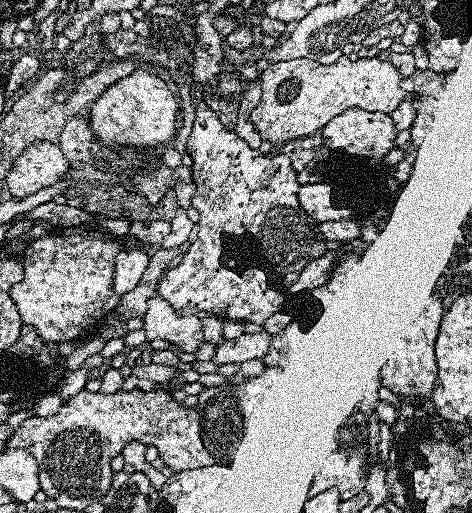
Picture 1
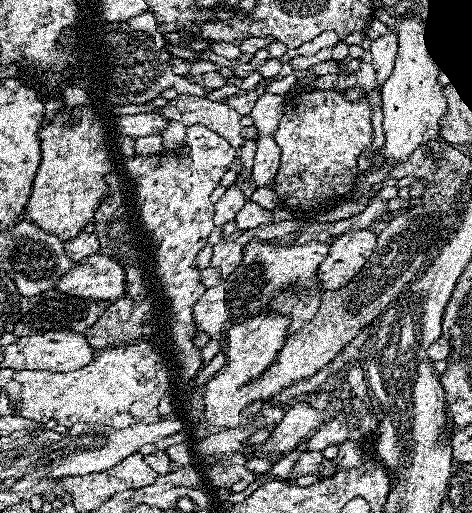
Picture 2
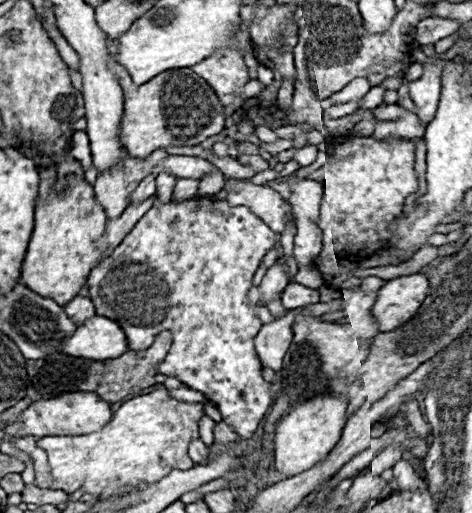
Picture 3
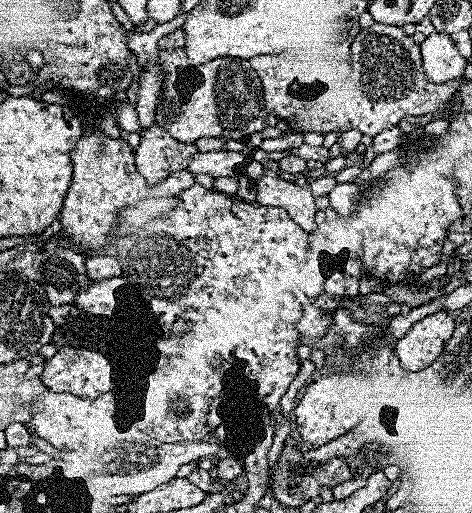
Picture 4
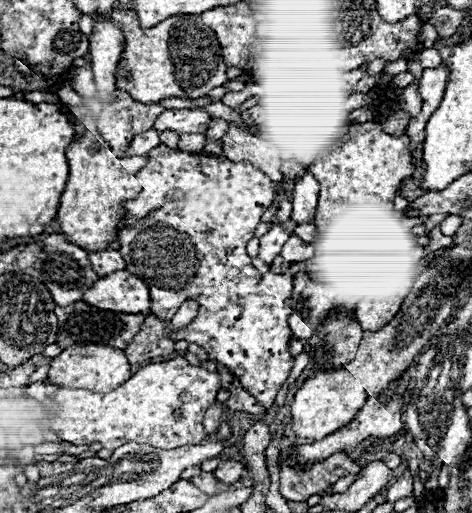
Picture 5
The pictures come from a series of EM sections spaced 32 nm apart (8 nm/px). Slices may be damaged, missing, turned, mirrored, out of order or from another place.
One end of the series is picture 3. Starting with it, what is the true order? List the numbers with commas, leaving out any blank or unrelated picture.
3, 2, 5, 4, 1

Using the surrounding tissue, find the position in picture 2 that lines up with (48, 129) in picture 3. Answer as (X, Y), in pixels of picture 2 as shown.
(53, 60)

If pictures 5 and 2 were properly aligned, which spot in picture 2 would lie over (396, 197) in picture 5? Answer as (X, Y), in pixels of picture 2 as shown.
(358, 164)

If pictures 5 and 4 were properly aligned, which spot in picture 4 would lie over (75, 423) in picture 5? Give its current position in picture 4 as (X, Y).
(62, 427)

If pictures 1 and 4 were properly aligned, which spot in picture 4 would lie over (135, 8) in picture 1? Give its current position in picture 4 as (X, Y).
(318, 505)

